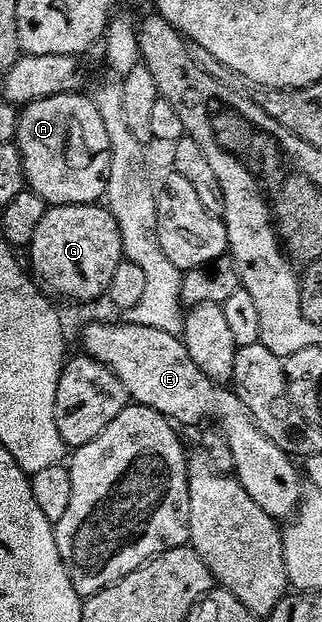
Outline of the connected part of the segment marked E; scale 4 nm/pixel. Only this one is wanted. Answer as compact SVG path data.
M119 319L95 321L83 329L82 352L108 365L125 383L127 396L136 405L147 405L180 426L202 426L206 417L215 417L214 424L222 429L229 451L233 451L234 476L249 491L249 499L276 519L286 518L296 508L301 497L296 462L262 433L234 388L220 387L193 363L182 336Z

